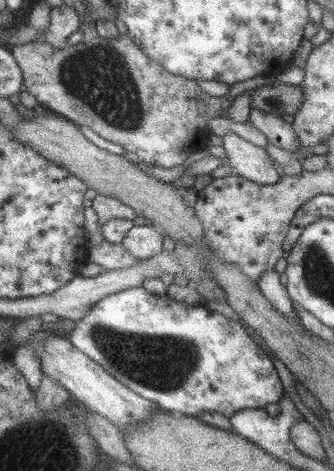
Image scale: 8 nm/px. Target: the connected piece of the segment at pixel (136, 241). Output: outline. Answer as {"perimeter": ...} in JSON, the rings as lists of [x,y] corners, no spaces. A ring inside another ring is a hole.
{"perimeter":[[[132,225],[120,243],[131,256],[148,259],[162,250],[162,235],[153,225]]]}

